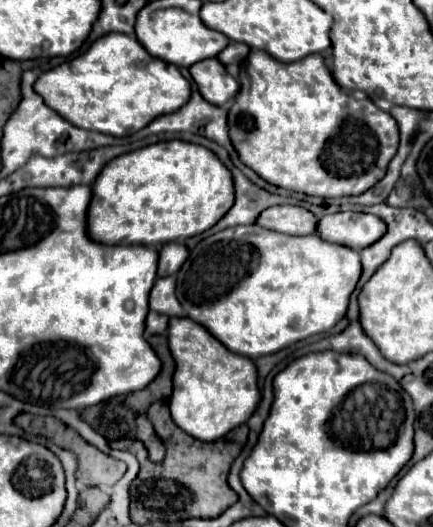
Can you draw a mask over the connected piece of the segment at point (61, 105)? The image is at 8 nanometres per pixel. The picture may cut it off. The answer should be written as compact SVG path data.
M123 33L99 37L87 53L43 73L33 89L43 101L69 123L113 137L137 133L155 117L173 113L189 99L189 83L177 65L165 63L145 51L145 47Z

